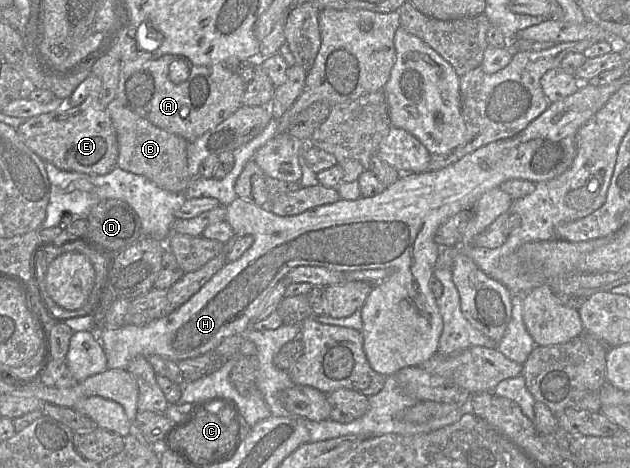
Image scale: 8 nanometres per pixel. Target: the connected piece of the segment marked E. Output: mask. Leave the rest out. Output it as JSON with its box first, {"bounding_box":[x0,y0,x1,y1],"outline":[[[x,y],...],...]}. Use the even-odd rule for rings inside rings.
{"bounding_box":[16,96,117,175],"outline":[[[88,96],[80,105],[66,110],[55,110],[26,119],[16,131],[30,150],[60,170],[104,175],[117,166],[116,131],[98,96]]]}

